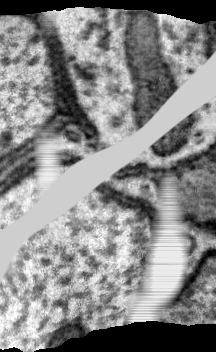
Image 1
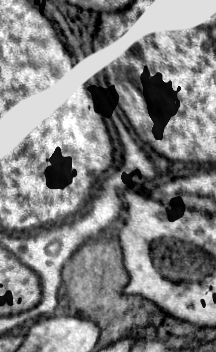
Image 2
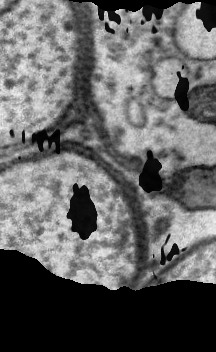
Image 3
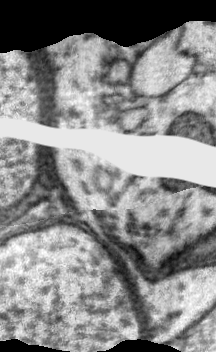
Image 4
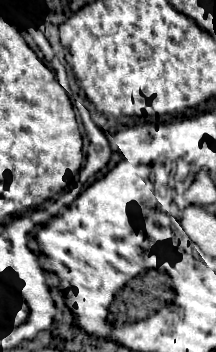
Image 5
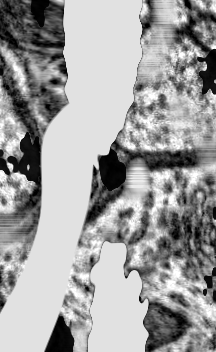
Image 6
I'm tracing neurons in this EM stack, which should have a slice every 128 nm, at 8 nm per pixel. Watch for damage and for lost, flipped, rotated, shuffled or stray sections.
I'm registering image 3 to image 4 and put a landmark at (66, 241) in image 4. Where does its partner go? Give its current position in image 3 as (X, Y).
(70, 175)

